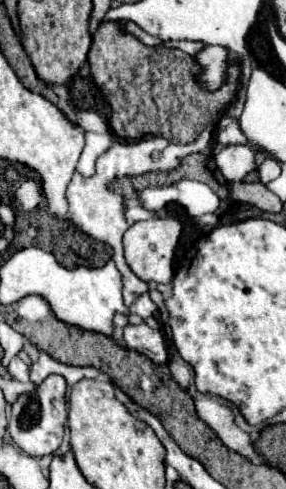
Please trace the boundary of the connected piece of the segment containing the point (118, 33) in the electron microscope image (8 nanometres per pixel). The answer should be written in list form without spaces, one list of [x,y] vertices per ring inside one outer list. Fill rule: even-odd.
[[[103,21],[97,33],[93,35],[93,47],[89,49],[89,65],[91,65],[91,75],[95,83],[99,85],[99,89],[103,91],[103,95],[111,105],[109,123],[117,137],[139,139],[143,135],[161,135],[171,143],[191,143],[201,133],[201,127],[205,127],[205,123],[211,123],[213,117],[223,113],[237,93],[237,83],[241,75],[239,67],[233,63],[229,67],[227,85],[215,93],[207,93],[199,87],[195,79],[197,65],[193,63],[191,55],[171,47],[147,47],[137,37],[129,35],[119,23],[113,23],[113,21]]]

